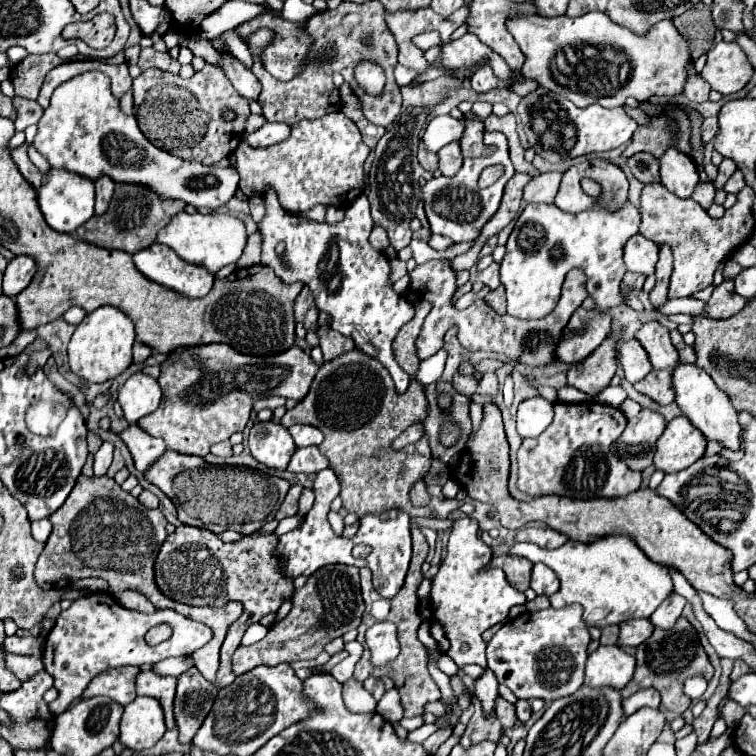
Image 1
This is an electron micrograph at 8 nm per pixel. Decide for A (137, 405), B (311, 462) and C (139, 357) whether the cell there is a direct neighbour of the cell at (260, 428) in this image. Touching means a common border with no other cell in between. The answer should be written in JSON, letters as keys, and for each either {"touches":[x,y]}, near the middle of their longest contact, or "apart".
{"A":"apart","B":{"touches":[291,457]},"C":"apart"}

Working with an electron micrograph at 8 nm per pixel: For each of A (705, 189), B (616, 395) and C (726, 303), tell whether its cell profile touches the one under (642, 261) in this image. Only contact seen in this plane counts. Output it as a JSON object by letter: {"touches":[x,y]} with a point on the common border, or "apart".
{"A":"apart","B":"apart","C":"apart"}

